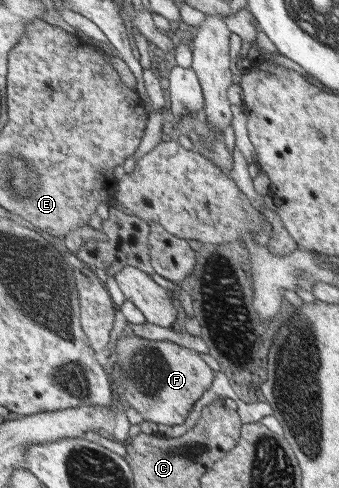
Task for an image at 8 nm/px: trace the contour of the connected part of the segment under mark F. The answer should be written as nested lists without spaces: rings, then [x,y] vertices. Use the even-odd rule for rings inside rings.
[[[116,336],[111,365],[119,368],[123,400],[149,425],[181,425],[192,414],[198,398],[212,382],[212,370],[206,366],[196,351],[188,350],[168,340],[145,340],[138,336]]]

